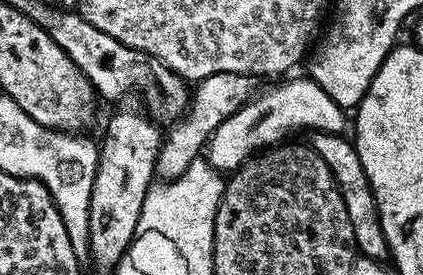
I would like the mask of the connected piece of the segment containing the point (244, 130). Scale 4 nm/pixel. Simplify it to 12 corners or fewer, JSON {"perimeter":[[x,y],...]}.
{"perimeter":[[308,78],[258,91],[207,141],[232,173],[296,128],[346,131],[346,109]]}

